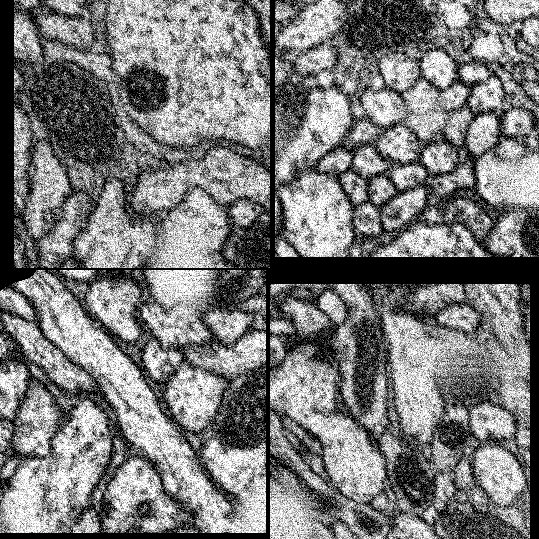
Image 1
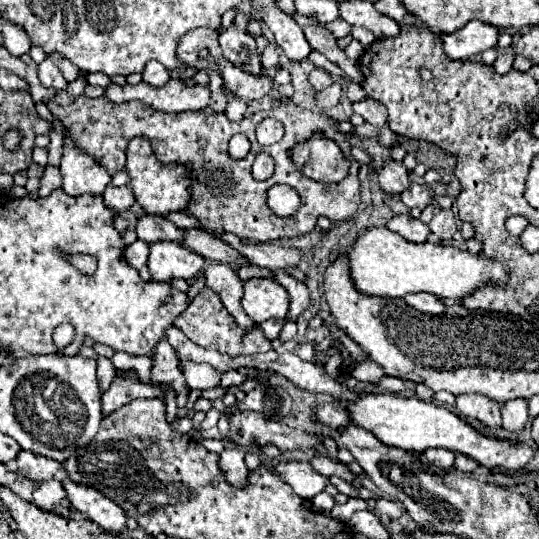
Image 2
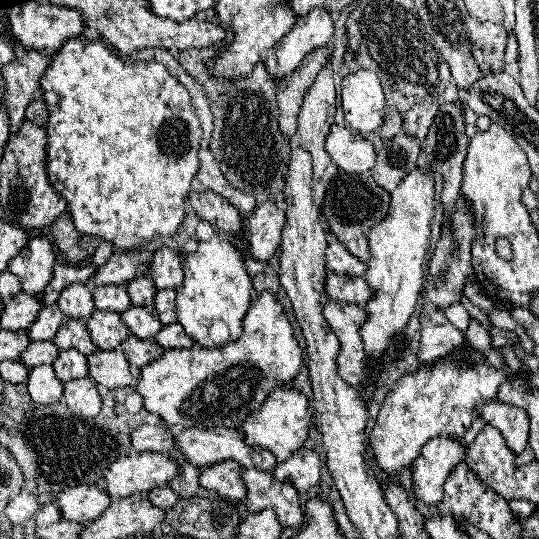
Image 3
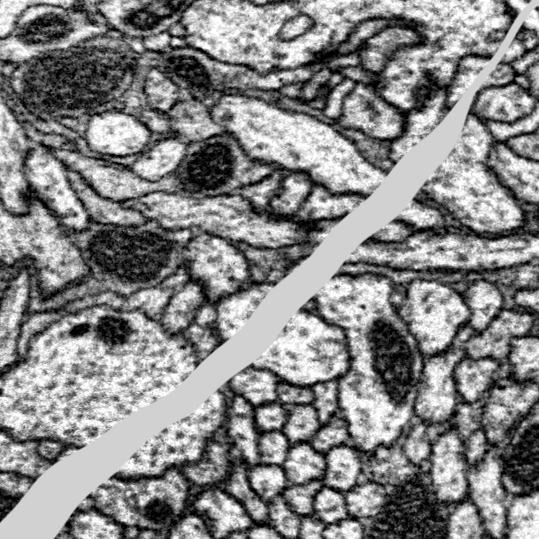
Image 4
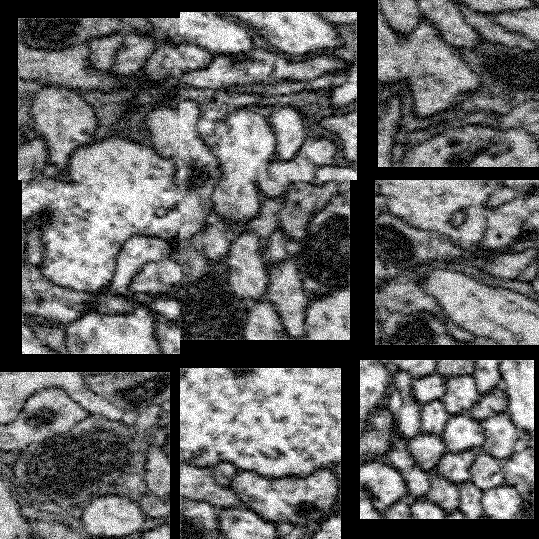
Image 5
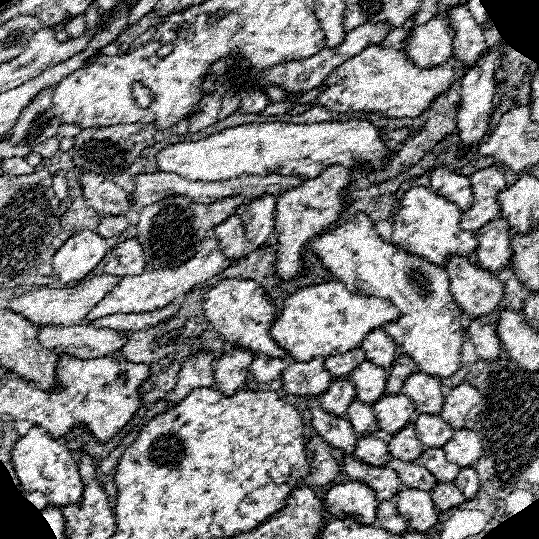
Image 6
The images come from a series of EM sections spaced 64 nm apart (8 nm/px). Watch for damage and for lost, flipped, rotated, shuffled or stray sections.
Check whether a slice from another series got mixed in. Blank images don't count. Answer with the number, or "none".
2

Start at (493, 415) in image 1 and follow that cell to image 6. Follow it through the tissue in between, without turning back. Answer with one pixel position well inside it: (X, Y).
(127, 260)

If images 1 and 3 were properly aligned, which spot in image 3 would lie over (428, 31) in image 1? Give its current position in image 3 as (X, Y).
(45, 424)

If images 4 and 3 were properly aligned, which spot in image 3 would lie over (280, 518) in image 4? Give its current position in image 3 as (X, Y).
(41, 321)

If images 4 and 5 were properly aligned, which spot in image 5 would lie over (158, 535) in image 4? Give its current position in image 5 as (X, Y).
(306, 531)

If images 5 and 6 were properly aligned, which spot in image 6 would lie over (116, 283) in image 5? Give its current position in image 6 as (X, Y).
(329, 33)

